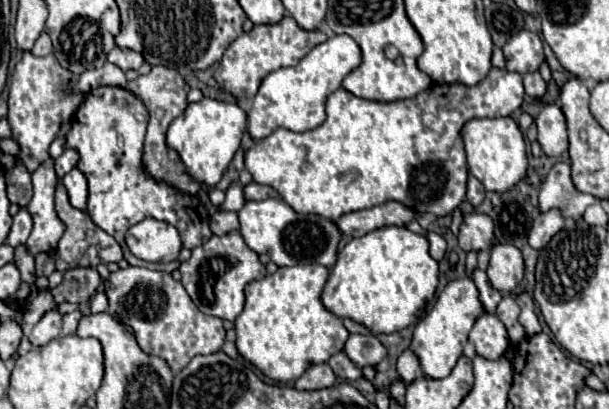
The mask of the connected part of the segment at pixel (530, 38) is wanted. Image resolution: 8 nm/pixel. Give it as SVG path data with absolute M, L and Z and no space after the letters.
M522 29L518 35L514 35L504 45L504 57L506 57L506 69L516 73L530 73L538 71L544 63L544 51L542 41L536 33Z

